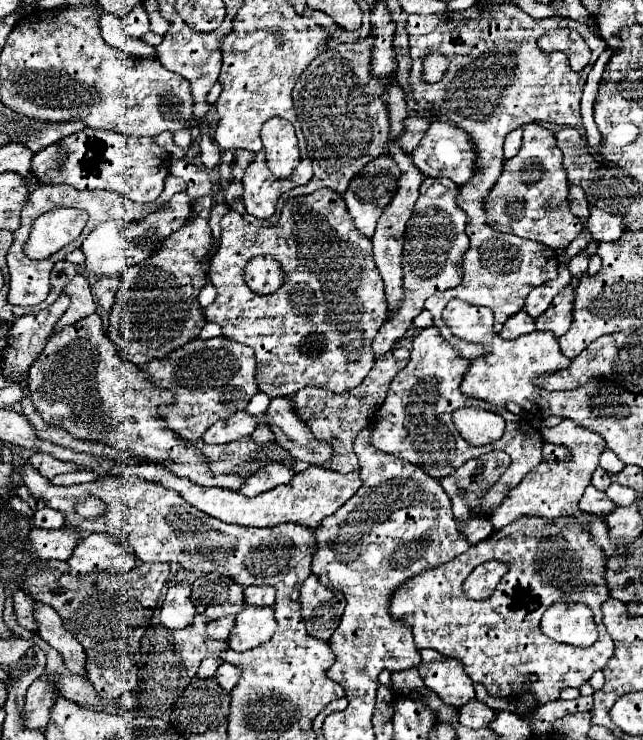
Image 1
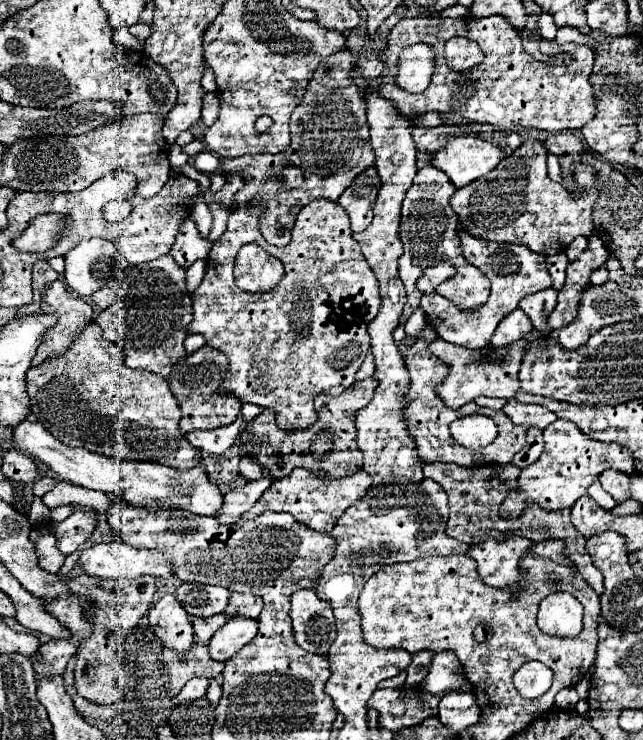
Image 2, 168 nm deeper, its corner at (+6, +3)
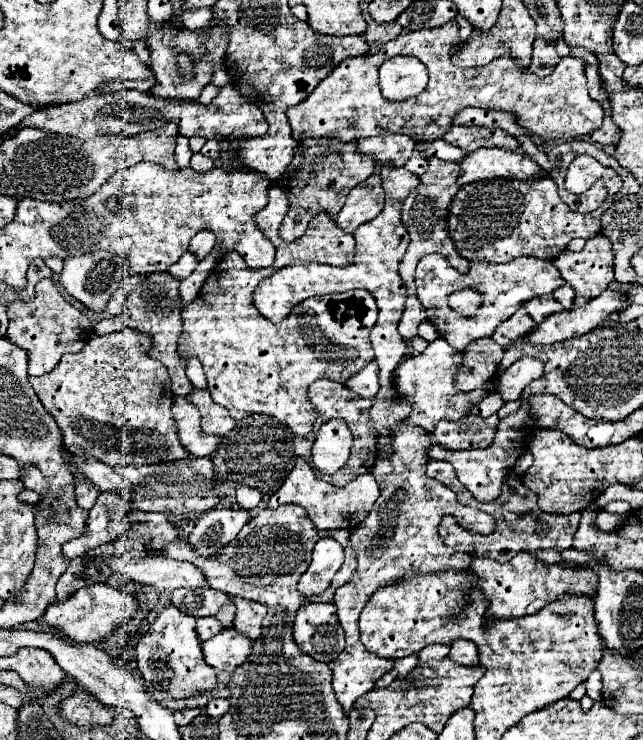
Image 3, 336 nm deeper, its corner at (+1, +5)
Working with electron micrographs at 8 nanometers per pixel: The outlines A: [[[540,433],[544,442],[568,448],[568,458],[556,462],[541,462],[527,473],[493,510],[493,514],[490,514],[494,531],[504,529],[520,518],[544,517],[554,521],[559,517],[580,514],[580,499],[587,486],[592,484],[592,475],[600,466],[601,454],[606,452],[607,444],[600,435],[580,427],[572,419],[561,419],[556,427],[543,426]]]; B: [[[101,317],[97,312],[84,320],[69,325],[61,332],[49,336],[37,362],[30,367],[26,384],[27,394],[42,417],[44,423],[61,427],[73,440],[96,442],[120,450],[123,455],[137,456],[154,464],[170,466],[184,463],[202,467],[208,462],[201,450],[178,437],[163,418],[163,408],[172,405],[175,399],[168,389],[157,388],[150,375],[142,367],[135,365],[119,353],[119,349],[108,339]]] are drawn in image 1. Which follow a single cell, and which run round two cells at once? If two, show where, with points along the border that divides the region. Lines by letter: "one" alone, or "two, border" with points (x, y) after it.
A: one
B: one

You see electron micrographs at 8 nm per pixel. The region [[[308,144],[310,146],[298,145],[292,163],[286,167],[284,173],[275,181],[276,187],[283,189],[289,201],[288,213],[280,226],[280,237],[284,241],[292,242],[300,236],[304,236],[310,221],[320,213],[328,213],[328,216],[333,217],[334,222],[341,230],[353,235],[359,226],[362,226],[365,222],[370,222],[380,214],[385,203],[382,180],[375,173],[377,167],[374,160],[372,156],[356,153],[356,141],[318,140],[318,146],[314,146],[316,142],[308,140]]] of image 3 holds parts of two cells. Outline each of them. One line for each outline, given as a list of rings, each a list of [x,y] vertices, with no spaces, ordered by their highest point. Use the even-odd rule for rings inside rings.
[[[308,140],[310,146],[296,148],[292,163],[276,183],[288,197],[289,209],[280,226],[280,237],[284,241],[294,241],[304,236],[310,221],[320,213],[335,217],[343,208],[352,188],[367,180],[377,169],[372,156],[356,153],[356,141],[340,142],[338,140]]]
[[[374,173],[352,188],[340,212],[333,217],[334,222],[347,234],[370,222],[383,210],[385,193],[381,177]]]

